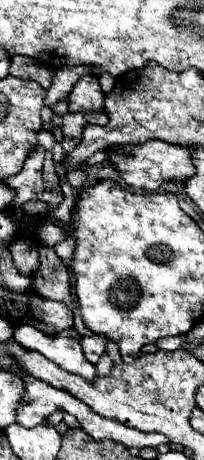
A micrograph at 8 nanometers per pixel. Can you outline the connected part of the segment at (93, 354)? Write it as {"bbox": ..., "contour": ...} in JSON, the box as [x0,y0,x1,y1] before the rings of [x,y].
{"bbox":[82,334,108,364],"contour":[[[92,334],[92,336],[86,336],[82,338],[82,348],[84,348],[84,356],[96,364],[100,360],[100,356],[106,352],[106,344],[108,344],[108,338],[104,334]]]}

